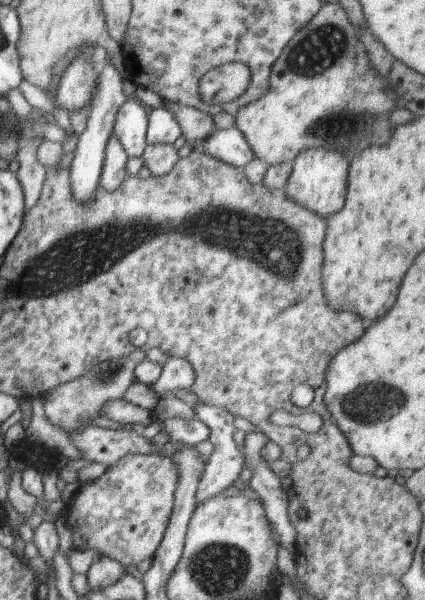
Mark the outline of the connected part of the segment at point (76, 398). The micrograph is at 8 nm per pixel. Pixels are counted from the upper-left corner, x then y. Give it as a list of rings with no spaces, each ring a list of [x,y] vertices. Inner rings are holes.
[[[127,355],[120,359],[113,359],[93,367],[78,379],[52,388],[42,396],[45,399],[46,416],[53,424],[58,425],[68,433],[72,430],[84,429],[90,425],[86,423],[88,417],[101,416],[99,411],[106,401],[123,397],[126,389],[135,382],[134,365],[142,359],[144,359],[144,355],[142,357],[140,355]]]

